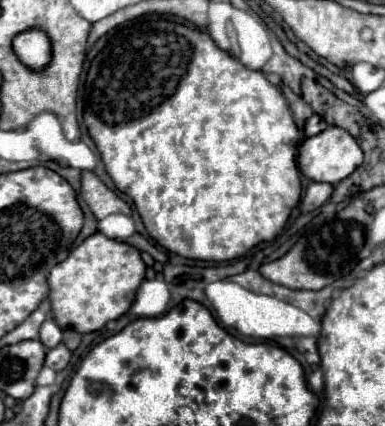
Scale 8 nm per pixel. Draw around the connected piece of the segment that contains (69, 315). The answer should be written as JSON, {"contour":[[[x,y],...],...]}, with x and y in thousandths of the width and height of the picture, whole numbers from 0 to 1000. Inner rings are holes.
{"contour":[[[244,547],[125,646],[125,702],[135,707],[140,754],[156,772],[192,772],[203,782],[265,772],[281,754],[306,749],[338,725],[353,678],[374,655],[374,636],[379,622],[353,580],[281,561],[265,547]]]}

